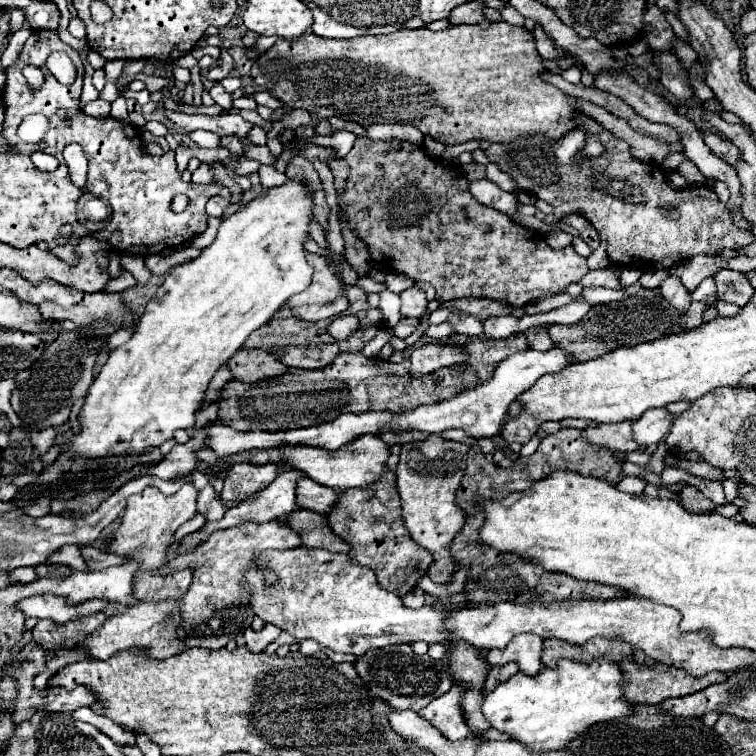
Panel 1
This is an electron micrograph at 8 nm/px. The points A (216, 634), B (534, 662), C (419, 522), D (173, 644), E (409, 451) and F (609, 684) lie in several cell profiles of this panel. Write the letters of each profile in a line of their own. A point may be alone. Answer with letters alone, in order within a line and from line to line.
A
B
C E
D
F

